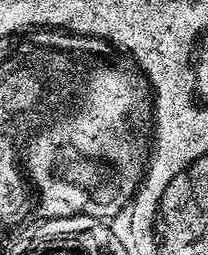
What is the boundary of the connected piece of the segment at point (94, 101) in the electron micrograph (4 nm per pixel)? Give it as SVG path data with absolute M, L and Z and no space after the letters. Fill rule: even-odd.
M39 27L28 30L24 37L29 44L59 51L68 55L75 66L87 69L70 113L37 134L27 147L25 167L34 190L36 187L39 193L39 217L48 221L51 213L57 213L59 160L79 153L75 155L84 160L101 159L109 165L109 173L102 172L98 176L99 195L89 195L84 214L111 221L132 201L148 166L151 143L146 132L144 135L142 131L144 127L146 130L153 117L153 95L149 81L134 66L115 65L97 57L87 49L88 44L78 34Z

